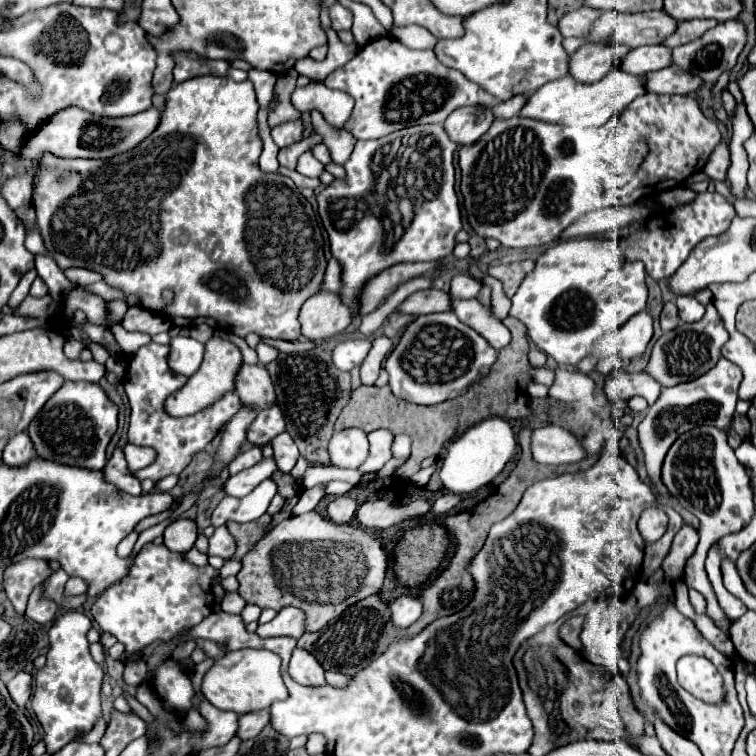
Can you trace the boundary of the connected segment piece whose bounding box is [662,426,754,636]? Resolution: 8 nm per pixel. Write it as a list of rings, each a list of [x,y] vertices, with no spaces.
[[[698,426],[678,436],[676,442],[670,446],[668,456],[664,458],[664,464],[662,464],[662,484],[668,488],[670,496],[676,498],[678,504],[686,508],[688,512],[692,512],[700,522],[698,526],[700,542],[698,542],[696,552],[686,562],[684,580],[688,586],[696,588],[706,598],[706,604],[708,604],[706,614],[726,636],[730,636],[732,620],[726,616],[726,612],[720,608],[716,600],[716,594],[704,572],[704,558],[706,558],[708,548],[718,538],[740,532],[752,518],[754,502],[752,502],[750,476],[746,468],[734,456],[734,450],[728,446],[724,432],[712,426]]]

